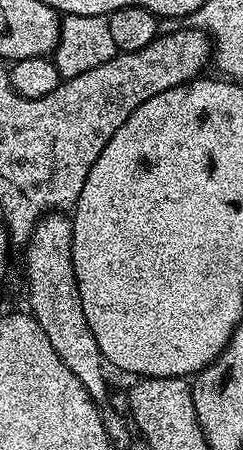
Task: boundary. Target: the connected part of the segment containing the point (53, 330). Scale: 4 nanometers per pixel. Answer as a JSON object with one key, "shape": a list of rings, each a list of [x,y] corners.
{"shape":[[[56,211],[42,217],[36,223],[25,246],[25,277],[29,293],[29,311],[41,324],[49,343],[61,361],[77,379],[81,380],[95,404],[102,405],[108,399],[109,387],[103,373],[105,362],[96,339],[85,319],[81,307],[79,289],[76,287],[72,263],[72,225],[70,218]]]}

